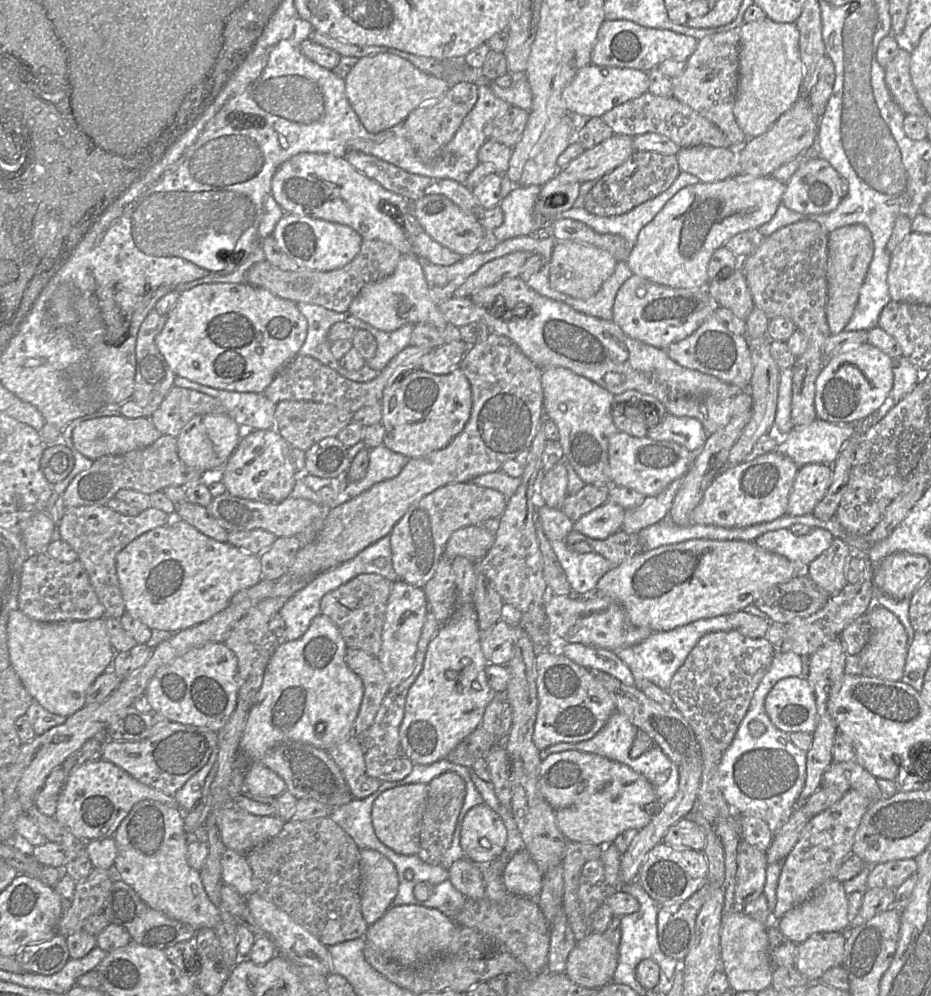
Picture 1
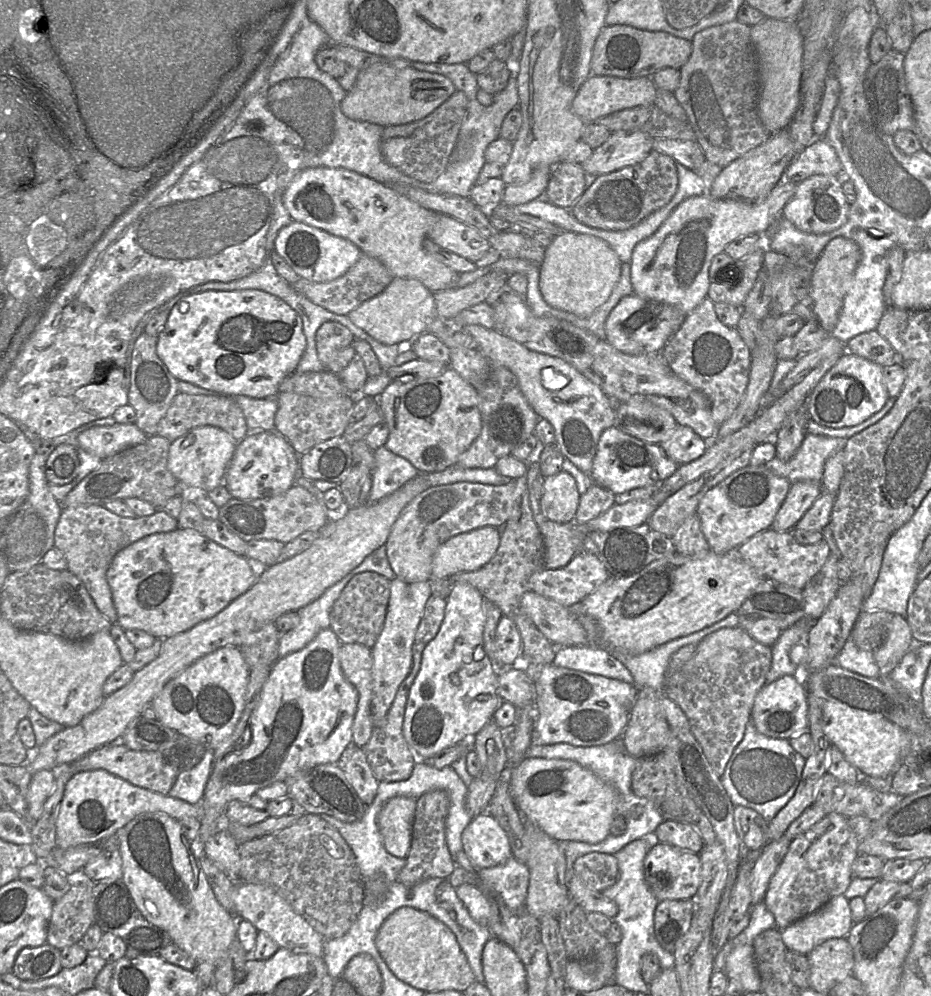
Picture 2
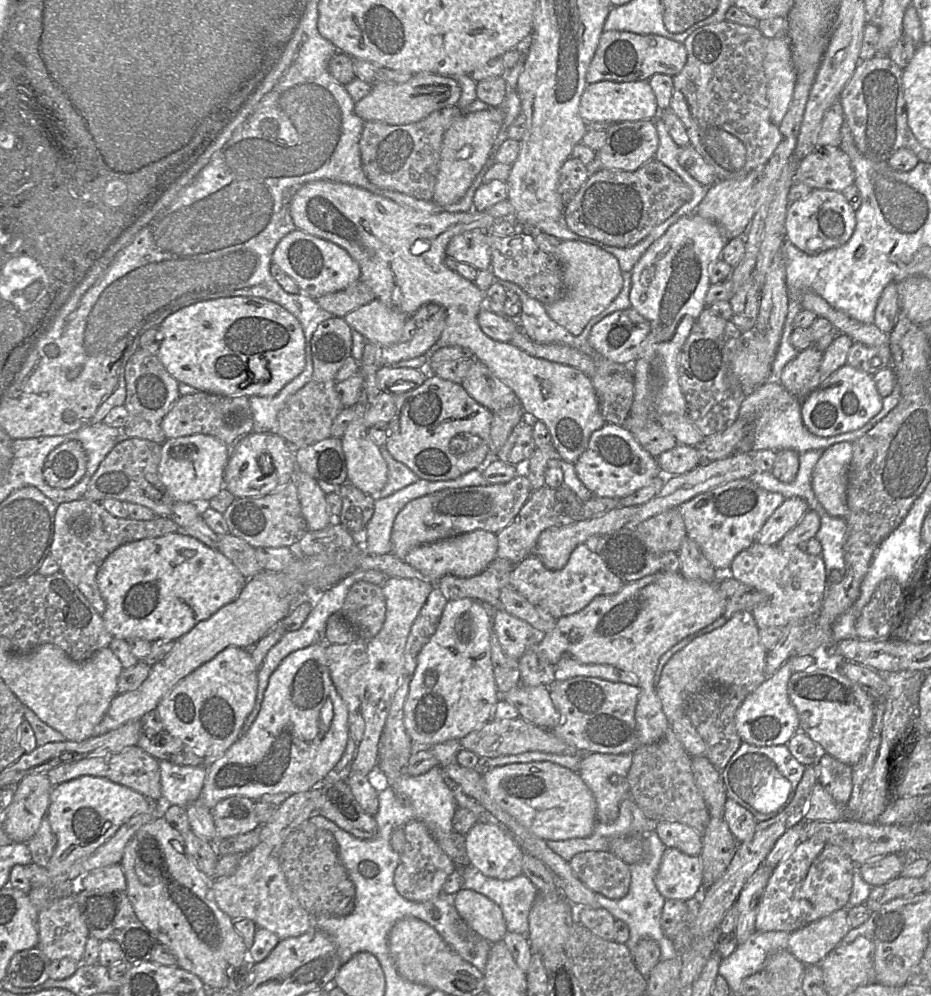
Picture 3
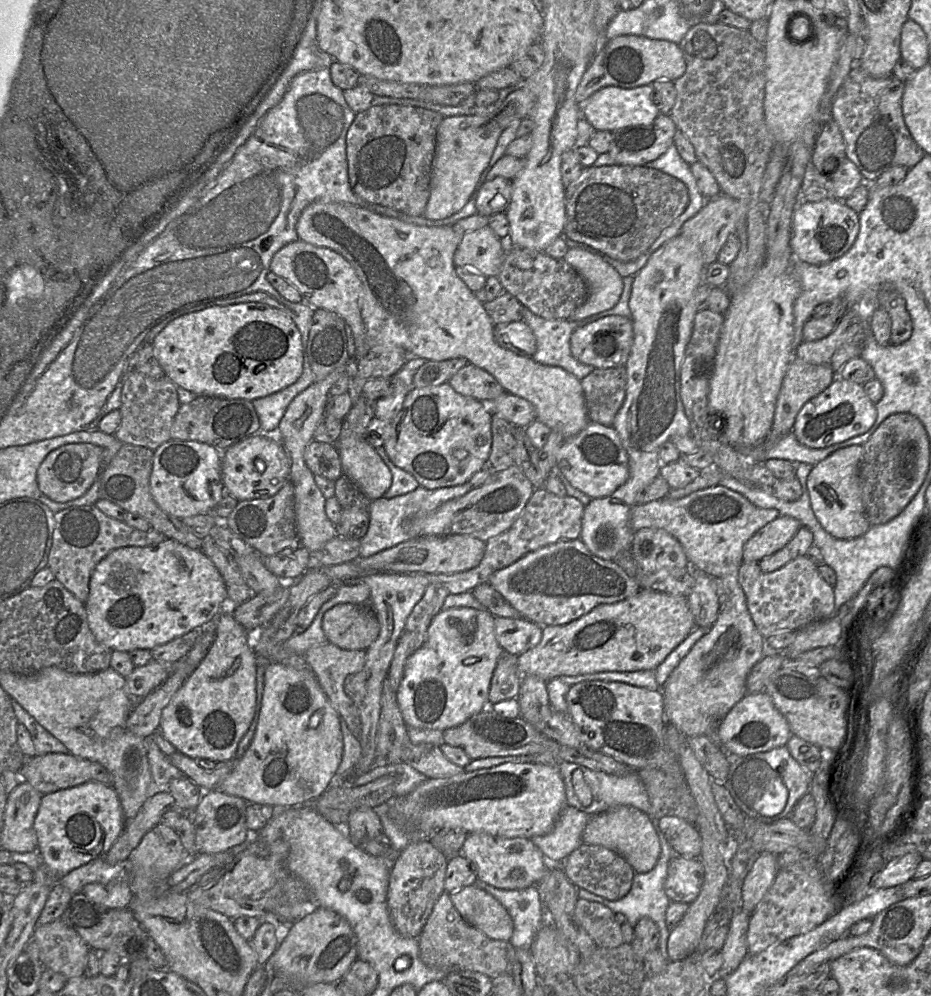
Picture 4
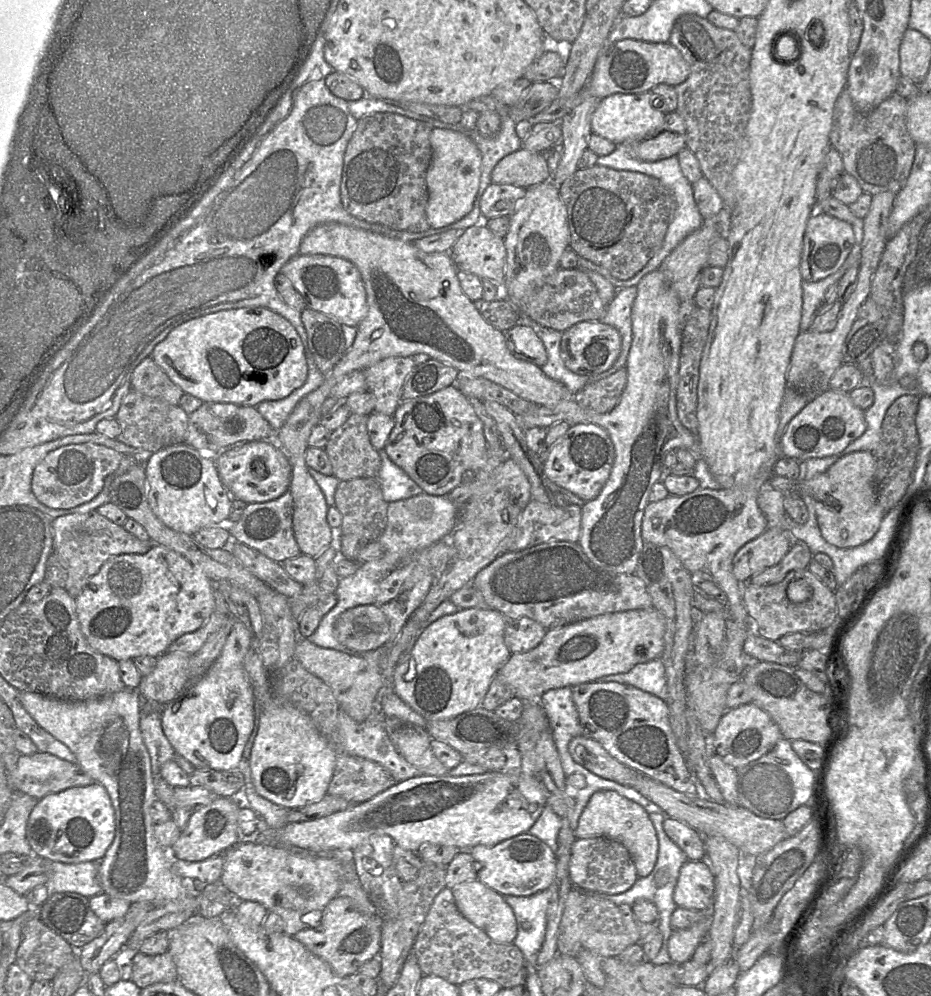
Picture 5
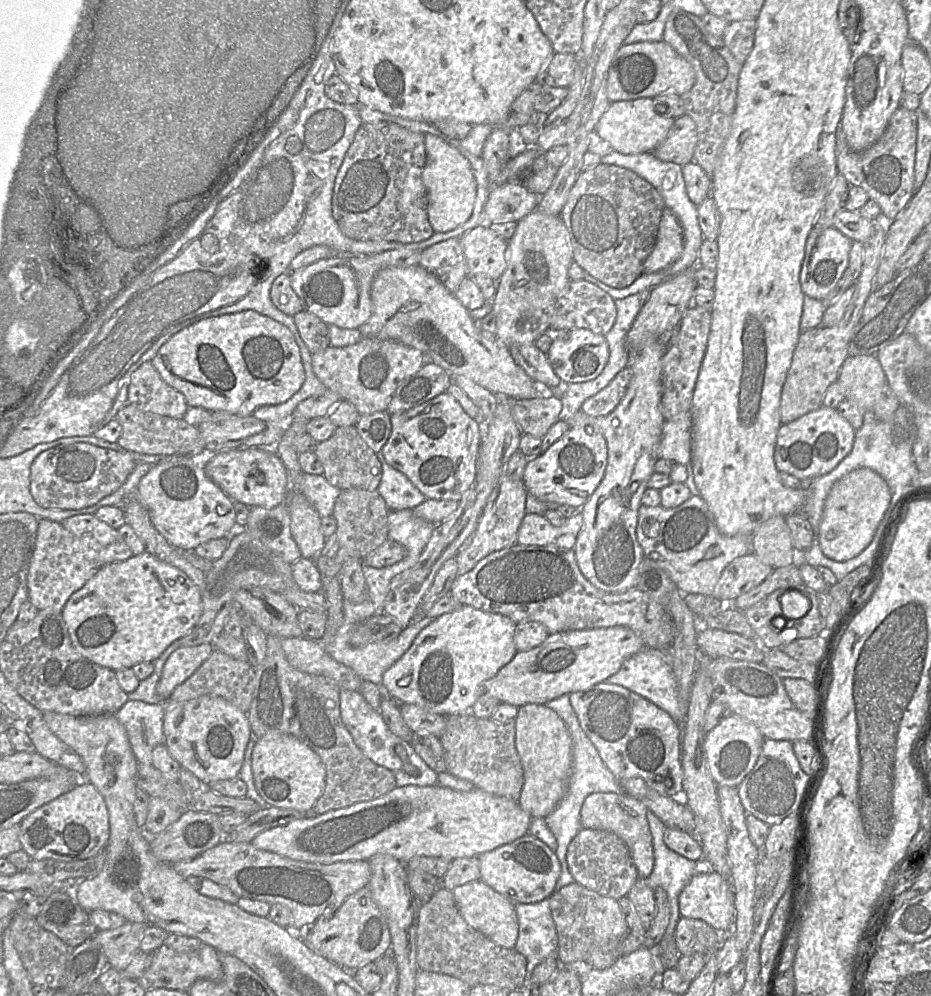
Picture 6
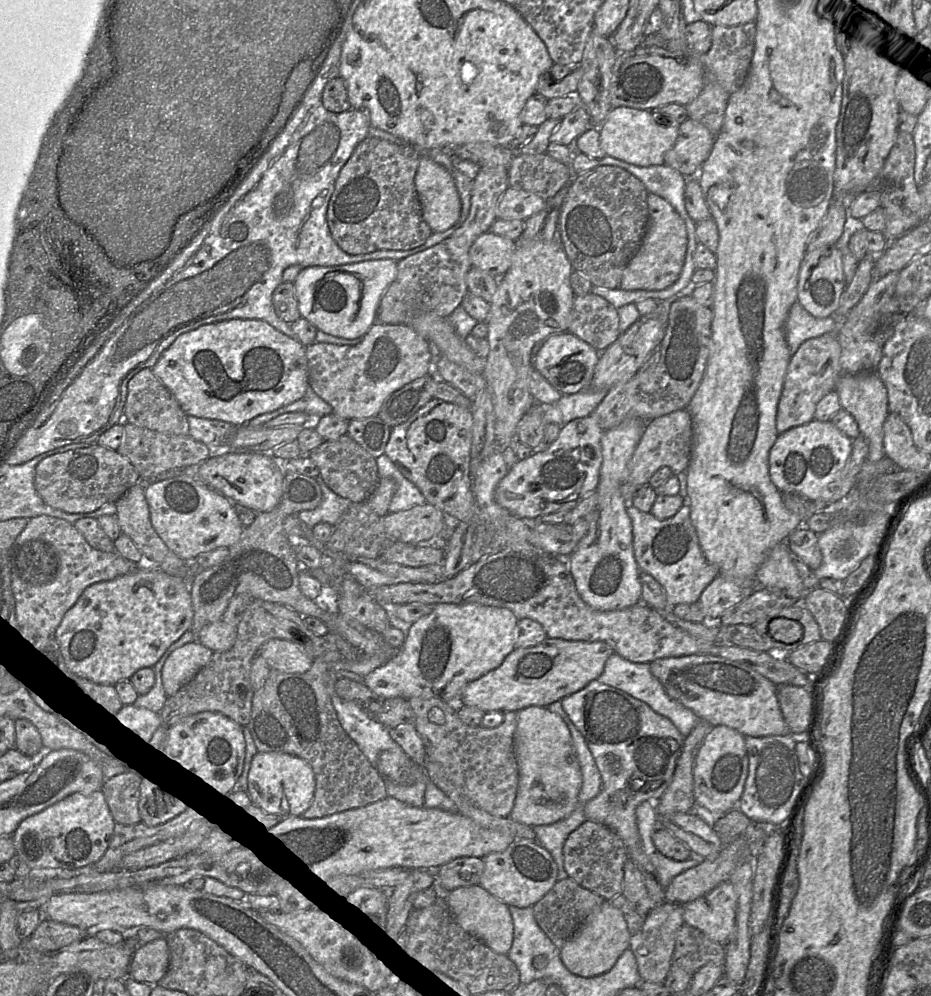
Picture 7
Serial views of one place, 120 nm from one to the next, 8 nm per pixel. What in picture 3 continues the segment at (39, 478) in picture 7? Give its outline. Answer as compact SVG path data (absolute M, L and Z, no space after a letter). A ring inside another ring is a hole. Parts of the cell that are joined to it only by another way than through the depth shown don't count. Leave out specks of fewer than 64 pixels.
M77 440L57 446L44 463L43 477L52 488L68 489L77 484L86 472L87 457Z

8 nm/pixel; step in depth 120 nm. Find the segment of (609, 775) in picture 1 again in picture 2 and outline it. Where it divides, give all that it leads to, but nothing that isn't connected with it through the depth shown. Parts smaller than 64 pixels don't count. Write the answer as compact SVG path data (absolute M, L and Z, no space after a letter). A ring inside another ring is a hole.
M525 758L518 766L508 770L508 781L511 795L523 818L532 820L556 841L596 844L610 835L610 826L618 809L618 796L612 787L578 763L563 759Z

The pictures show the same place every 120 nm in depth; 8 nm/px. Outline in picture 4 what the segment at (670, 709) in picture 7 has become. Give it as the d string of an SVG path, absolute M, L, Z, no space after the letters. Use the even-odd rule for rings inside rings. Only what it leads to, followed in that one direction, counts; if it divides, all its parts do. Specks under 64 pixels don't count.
M641 670L635 672L607 671L589 673L577 676L566 676L559 678L569 686L585 681L612 681L623 682L635 687L646 688L652 691L661 691L657 680L655 670Z

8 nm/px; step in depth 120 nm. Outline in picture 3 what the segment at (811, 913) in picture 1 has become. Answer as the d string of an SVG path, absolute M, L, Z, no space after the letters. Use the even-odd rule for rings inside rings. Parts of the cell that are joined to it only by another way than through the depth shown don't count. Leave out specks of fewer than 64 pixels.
M841 908L791 932L788 950L805 965L819 965L850 929L848 910Z

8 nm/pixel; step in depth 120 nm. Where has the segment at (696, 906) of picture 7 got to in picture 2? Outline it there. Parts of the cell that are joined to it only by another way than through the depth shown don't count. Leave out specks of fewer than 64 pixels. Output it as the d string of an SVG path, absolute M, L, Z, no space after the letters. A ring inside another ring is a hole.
M667 843L654 844L644 859L644 876L652 893L659 900L696 899L701 884L699 854L677 849Z

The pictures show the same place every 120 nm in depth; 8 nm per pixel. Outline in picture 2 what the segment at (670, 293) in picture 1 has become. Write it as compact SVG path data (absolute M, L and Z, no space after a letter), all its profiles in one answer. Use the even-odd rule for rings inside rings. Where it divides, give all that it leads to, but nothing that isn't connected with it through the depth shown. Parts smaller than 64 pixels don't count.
M633 293L623 297L610 312L605 323L605 340L617 350L630 355L661 353L685 318L683 312L673 305L644 299Z

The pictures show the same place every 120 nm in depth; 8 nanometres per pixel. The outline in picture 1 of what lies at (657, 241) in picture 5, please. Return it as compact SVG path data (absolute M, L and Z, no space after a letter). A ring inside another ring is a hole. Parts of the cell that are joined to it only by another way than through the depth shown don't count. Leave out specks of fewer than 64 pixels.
M635 151L623 164L596 181L583 198L582 206L590 214L600 217L625 214L666 191L679 173L676 155L665 155L655 151Z

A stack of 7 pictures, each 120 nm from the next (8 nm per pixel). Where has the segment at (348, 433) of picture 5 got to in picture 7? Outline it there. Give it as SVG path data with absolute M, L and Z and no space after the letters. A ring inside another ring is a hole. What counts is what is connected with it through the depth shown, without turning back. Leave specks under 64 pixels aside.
M347 434L337 440L323 442L308 455L319 468L325 483L336 494L353 503L367 501L379 482L376 459Z

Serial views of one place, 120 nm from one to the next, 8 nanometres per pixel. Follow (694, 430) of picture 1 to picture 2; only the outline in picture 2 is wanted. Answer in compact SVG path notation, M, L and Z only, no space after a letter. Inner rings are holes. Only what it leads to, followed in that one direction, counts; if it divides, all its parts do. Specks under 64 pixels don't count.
M677 424L670 437L659 445L680 466L702 456L708 448L708 441L703 440L690 427Z

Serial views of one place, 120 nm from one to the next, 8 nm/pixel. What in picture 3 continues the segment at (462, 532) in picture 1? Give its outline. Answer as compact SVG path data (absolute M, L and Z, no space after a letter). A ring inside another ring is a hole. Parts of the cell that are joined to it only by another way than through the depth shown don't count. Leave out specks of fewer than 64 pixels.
M477 530L433 543L423 544L411 549L404 562L418 570L430 581L438 581L445 575L473 577L483 572L497 558L497 535Z

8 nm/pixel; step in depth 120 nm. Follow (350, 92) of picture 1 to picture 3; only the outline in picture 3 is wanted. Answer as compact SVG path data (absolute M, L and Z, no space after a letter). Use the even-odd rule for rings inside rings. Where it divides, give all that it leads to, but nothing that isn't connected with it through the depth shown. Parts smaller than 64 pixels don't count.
M434 73L413 74L405 83L379 82L371 86L371 92L354 106L356 115L364 122L377 121L390 125L415 123L436 110L457 105L461 96L457 81Z

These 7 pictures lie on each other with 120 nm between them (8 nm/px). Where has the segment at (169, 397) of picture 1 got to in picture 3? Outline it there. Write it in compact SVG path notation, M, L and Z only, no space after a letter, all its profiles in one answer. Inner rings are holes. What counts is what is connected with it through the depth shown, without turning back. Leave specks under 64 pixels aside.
M207 392L180 395L161 422L166 438L206 434L230 446L253 432L253 418L248 397L225 396Z

